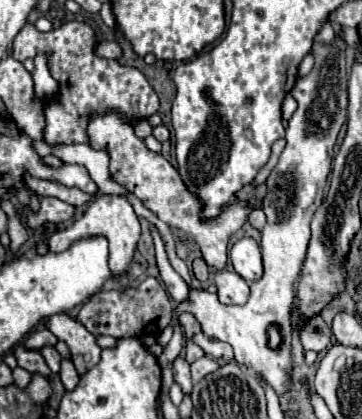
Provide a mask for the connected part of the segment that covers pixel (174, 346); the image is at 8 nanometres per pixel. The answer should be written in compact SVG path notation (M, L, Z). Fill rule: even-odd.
M174 320L174 322L172 322L172 330L174 330L172 340L170 340L170 344L168 344L166 352L158 358L158 362L160 362L161 367L166 366L170 360L174 360L178 354L182 354L182 348L184 348L184 336L182 336L180 322L178 322L178 320Z

